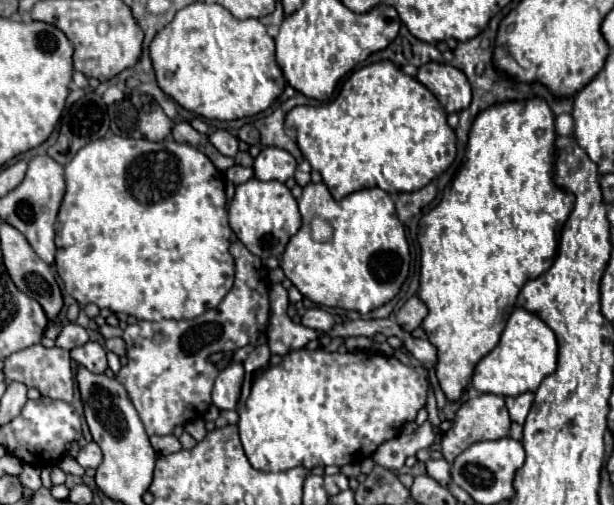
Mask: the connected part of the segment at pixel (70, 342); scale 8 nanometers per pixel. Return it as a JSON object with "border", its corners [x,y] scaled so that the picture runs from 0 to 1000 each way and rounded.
{"border":[[[94,632],[85,636],[85,640],[94,640],[98,644],[98,659],[91,667],[91,687],[114,695],[114,691],[121,691],[127,683],[137,683],[143,675],[143,659],[130,644],[124,644],[124,640],[101,644]]]}

